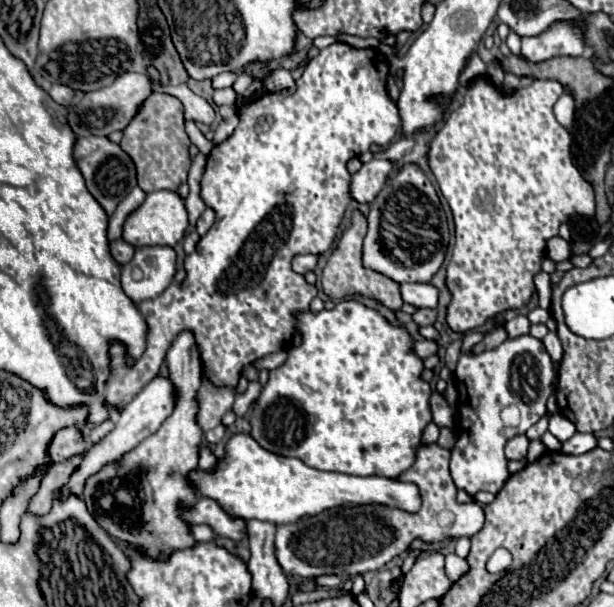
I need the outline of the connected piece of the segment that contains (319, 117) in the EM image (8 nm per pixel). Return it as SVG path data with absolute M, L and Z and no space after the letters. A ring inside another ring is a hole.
M336 42L328 48L324 48L316 58L310 60L310 64L304 70L304 76L300 80L296 80L296 94L292 96L282 96L282 94L262 94L258 100L246 104L240 110L240 124L238 128L232 132L230 138L226 138L224 142L216 144L214 150L208 154L208 162L206 162L206 172L202 176L200 182L200 198L204 200L204 204L208 208L212 208L216 212L216 220L214 226L200 238L200 242L196 244L196 250L192 254L186 256L184 260L184 270L186 270L186 278L182 282L172 282L158 298L154 300L144 300L140 302L140 314L144 316L148 330L146 330L146 350L144 354L134 362L134 366L128 366L128 350L122 342L110 342L110 378L106 380L106 404L114 406L114 410L122 410L130 398L134 398L134 394L138 394L138 390L142 390L142 386L146 386L146 382L150 382L150 378L154 378L154 374L160 374L160 366L164 364L166 358L166 350L170 348L170 342L174 342L174 338L178 334L182 334L182 330L190 330L194 334L194 340L198 342L198 354L202 358L202 372L204 378L210 380L214 386L218 388L236 388L238 378L242 376L244 366L254 364L254 360L264 358L266 354L272 352L280 352L284 350L294 334L298 332L298 312L306 312L310 310L310 302L316 298L316 288L312 288L304 276L296 274L290 268L290 262L296 254L322 254L326 250L330 250L330 246L334 244L338 226L344 218L344 212L348 208L350 196L348 196L348 182L350 182L350 174L346 172L346 162L354 156L360 156L362 152L366 152L370 148L372 142L378 142L382 146L388 146L392 142L392 138L396 136L398 128L400 128L400 116L398 116L398 108L396 104L390 100L388 92L386 92L386 78L388 78L388 62L384 64L382 60L386 60L384 54L380 54L378 50L356 50L348 44Z

